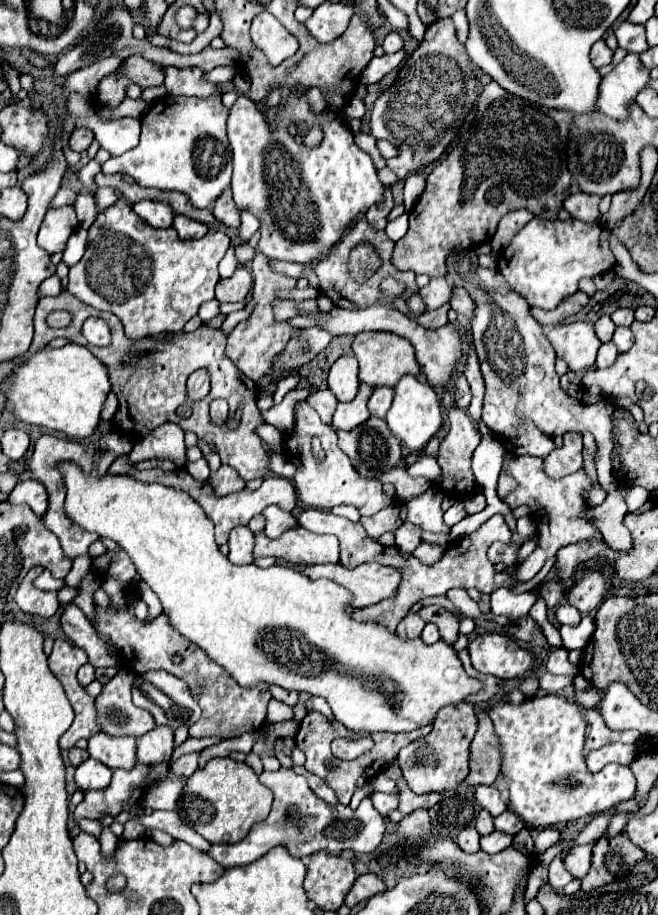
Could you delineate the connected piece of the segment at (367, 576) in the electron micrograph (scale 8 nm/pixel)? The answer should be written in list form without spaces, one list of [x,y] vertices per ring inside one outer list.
[[[362,563],[354,569],[336,565],[310,565],[304,567],[310,579],[330,579],[348,591],[352,591],[354,607],[368,607],[384,599],[394,599],[398,585],[402,583],[402,573],[394,567],[380,563]]]

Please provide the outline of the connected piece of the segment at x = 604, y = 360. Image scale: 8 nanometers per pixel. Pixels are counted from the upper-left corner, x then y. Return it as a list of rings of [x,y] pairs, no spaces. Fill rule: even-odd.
[[[612,341],[602,343],[602,347],[600,347],[600,351],[598,351],[596,367],[602,369],[602,367],[610,367],[610,365],[614,365],[616,357],[618,357],[618,349],[616,349],[616,345],[614,345]]]

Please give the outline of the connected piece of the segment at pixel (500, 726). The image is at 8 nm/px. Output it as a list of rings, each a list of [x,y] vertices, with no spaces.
[[[546,695],[542,699],[530,697],[522,705],[494,705],[490,709],[490,719],[494,721],[496,735],[502,743],[502,777],[510,781],[510,811],[514,811],[528,827],[550,827],[556,823],[568,823],[582,819],[586,815],[596,815],[616,807],[620,801],[632,799],[636,795],[636,779],[628,765],[610,763],[598,773],[590,773],[582,759],[586,719],[576,703],[564,701],[558,695]]]

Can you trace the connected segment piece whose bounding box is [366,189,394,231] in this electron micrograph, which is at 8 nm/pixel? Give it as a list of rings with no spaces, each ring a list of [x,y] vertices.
[[[386,189],[386,205],[384,205],[384,209],[370,209],[370,213],[366,213],[366,219],[368,219],[368,223],[372,225],[372,229],[376,229],[376,231],[382,231],[384,227],[386,227],[386,217],[388,217],[388,213],[390,213],[390,209],[394,207],[394,203],[392,203],[392,193]]]

